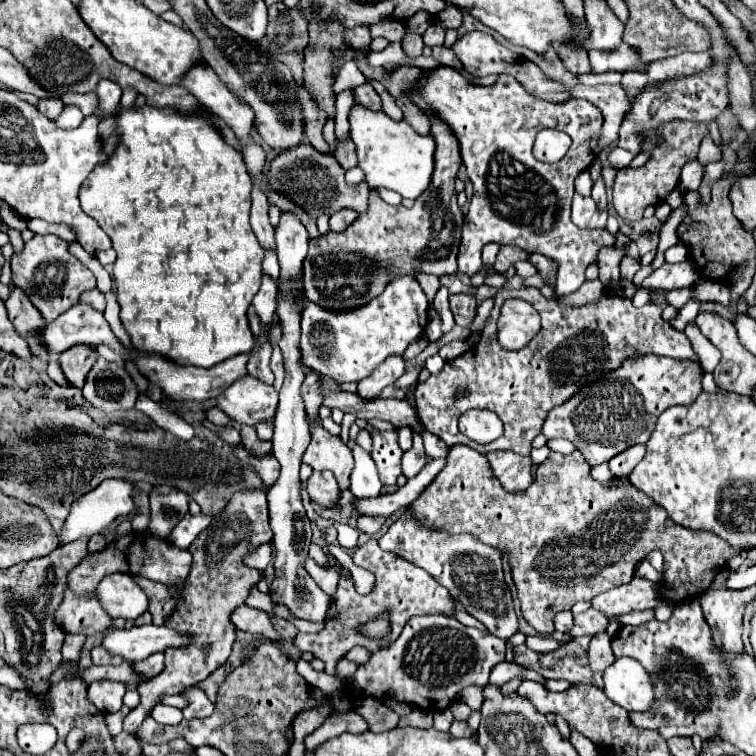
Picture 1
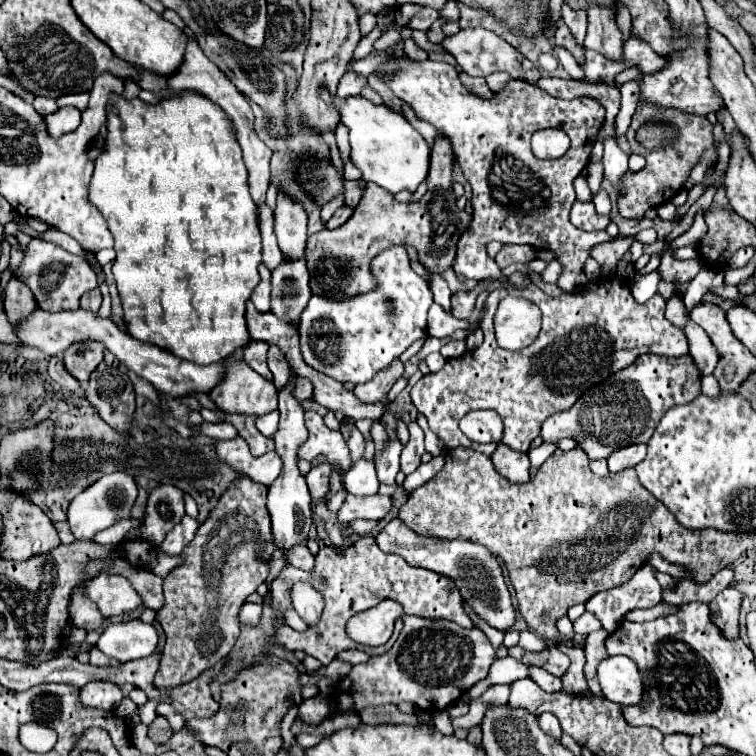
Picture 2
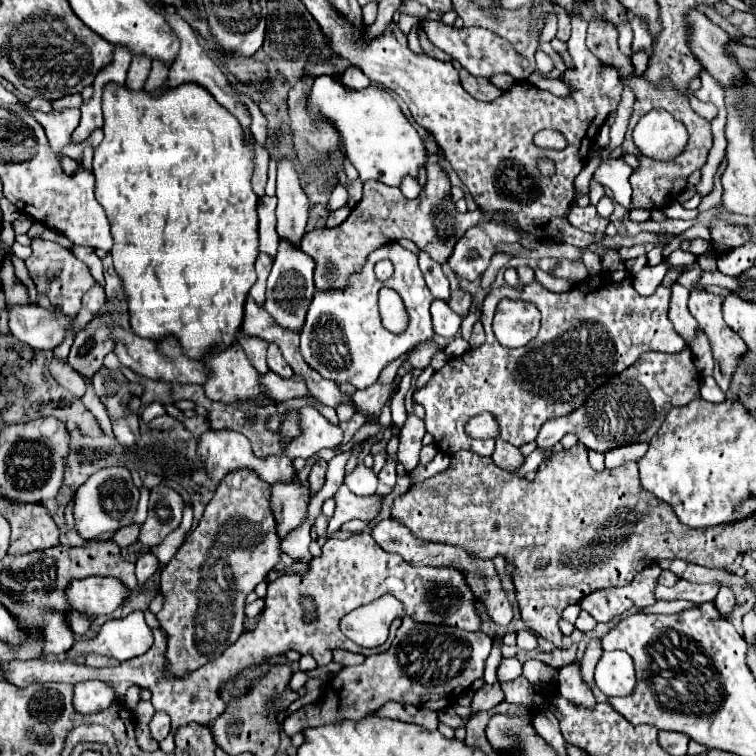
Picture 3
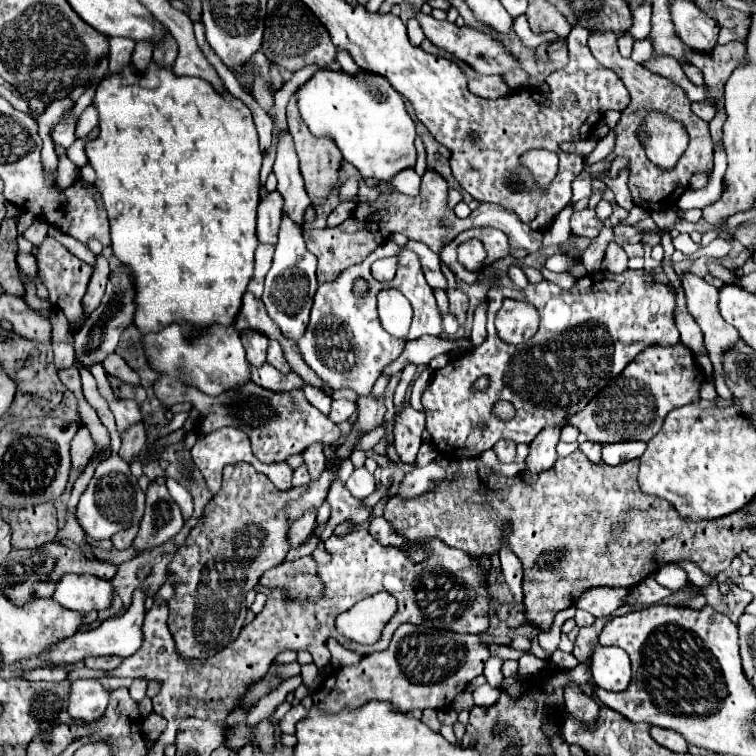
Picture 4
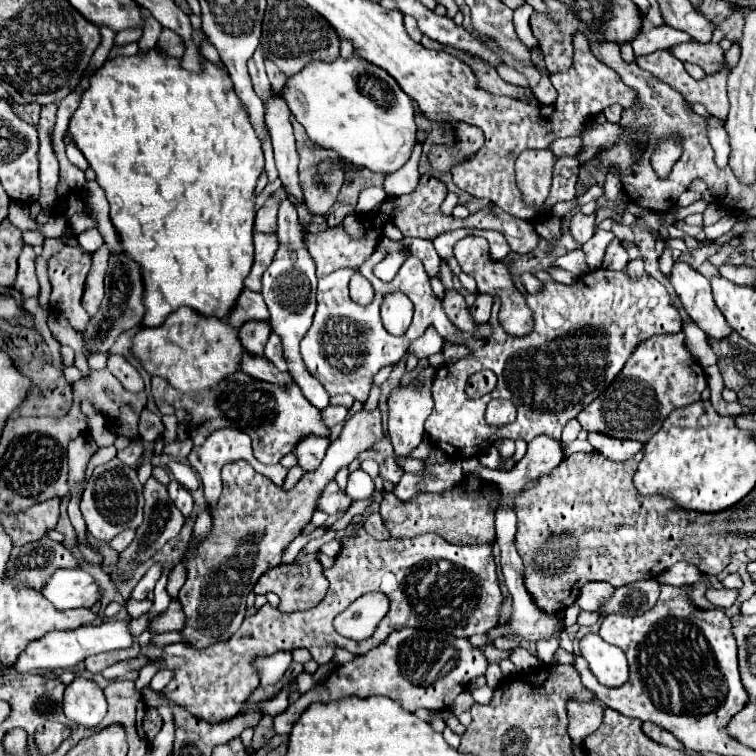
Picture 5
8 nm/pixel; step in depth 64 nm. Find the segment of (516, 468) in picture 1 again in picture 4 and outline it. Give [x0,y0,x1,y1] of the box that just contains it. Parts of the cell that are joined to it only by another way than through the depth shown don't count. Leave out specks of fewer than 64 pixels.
[494,440,516,462]

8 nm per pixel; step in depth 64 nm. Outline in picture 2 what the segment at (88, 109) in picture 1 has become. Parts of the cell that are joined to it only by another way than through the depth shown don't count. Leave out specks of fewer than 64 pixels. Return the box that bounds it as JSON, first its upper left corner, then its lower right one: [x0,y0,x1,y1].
[56,92,89,110]

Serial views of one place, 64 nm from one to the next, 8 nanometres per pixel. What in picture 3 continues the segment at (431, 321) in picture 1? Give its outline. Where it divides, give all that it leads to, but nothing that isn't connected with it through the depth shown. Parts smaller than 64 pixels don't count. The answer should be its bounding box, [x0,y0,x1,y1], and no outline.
[430,300,462,338]

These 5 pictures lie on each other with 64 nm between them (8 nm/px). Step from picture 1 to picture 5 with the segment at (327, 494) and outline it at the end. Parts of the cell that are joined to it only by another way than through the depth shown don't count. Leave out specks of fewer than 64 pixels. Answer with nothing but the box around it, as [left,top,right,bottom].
[294,436,330,470]

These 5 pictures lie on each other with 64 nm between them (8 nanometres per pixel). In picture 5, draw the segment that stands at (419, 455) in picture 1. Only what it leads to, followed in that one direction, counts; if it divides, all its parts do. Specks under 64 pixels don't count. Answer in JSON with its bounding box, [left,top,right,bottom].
[388,366,438,458]

